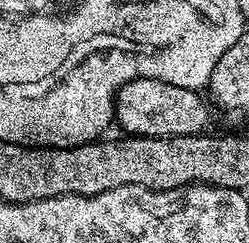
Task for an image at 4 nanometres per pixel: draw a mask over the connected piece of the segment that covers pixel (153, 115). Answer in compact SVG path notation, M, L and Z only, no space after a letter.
M139 77L118 90L115 116L118 124L123 124L126 132L136 137L193 137L202 134L211 121L208 102L199 96L196 90L165 83L158 77Z

